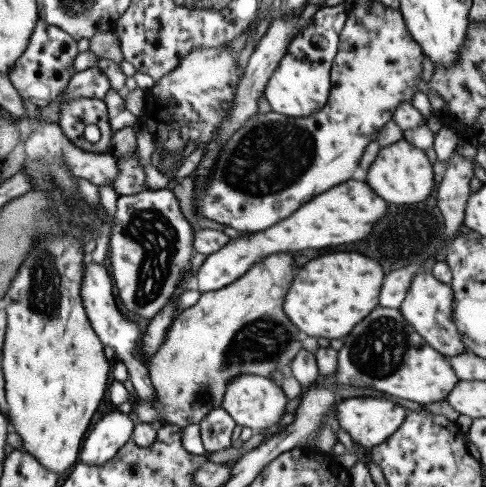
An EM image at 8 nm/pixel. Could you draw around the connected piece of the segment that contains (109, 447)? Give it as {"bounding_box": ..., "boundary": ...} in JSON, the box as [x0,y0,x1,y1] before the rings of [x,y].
{"bounding_box":[80,411,136,465],"boundary":[[[114,411],[106,414],[87,432],[80,457],[82,464],[105,465],[130,441],[136,421],[131,414]]]}

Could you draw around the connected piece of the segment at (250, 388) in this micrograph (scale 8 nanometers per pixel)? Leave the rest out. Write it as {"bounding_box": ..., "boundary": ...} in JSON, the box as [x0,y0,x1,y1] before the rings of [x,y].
{"bounding_box":[221,374,287,432],"boundary":[[[241,374],[228,385],[221,408],[228,412],[236,425],[259,432],[280,423],[285,414],[286,403],[287,398],[281,386],[274,384],[268,377]]]}

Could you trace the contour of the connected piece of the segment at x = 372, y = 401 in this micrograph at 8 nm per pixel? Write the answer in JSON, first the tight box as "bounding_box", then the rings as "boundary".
{"bounding_box":[336,398,407,450],"boundary":[[[348,398],[341,400],[336,407],[336,419],[340,428],[348,432],[357,447],[371,450],[382,444],[406,421],[407,409],[386,398]]]}

